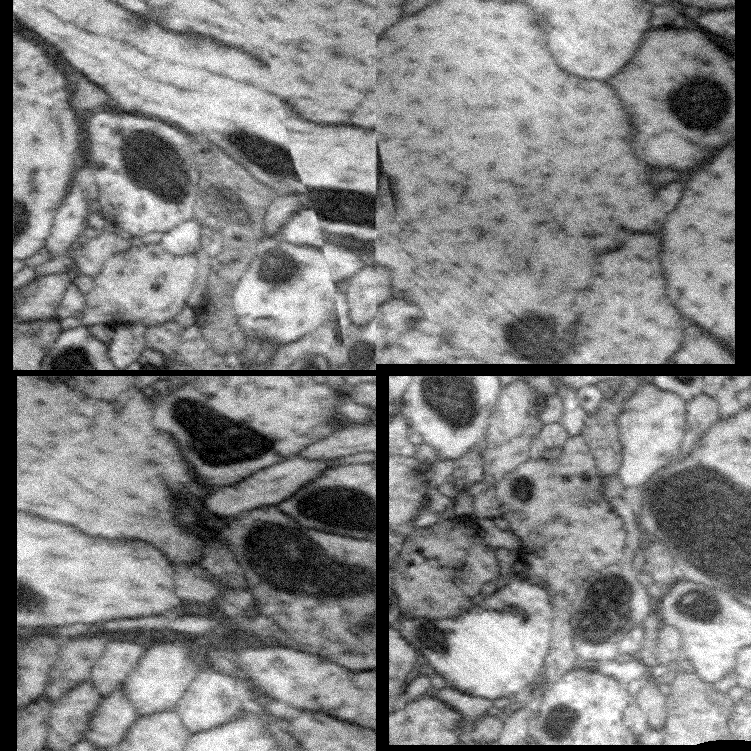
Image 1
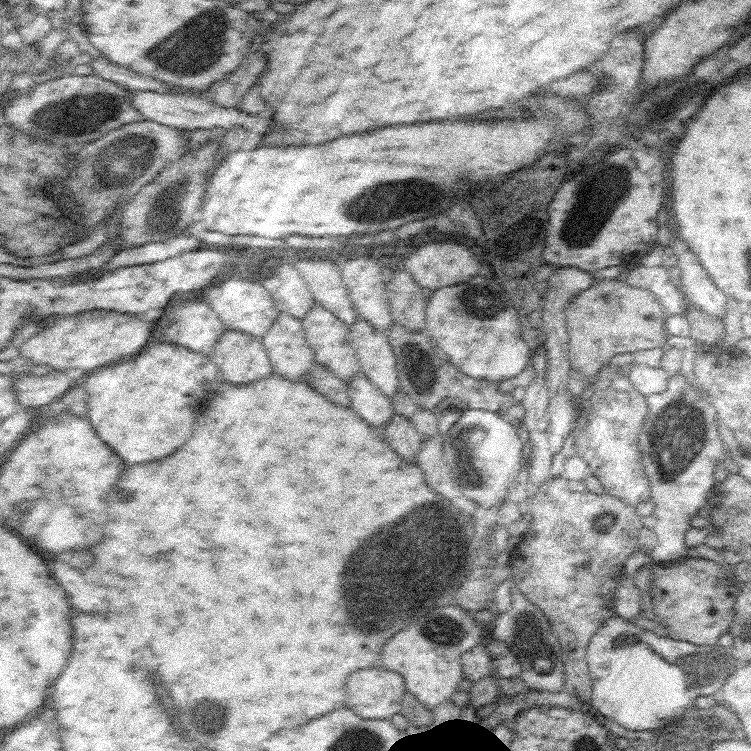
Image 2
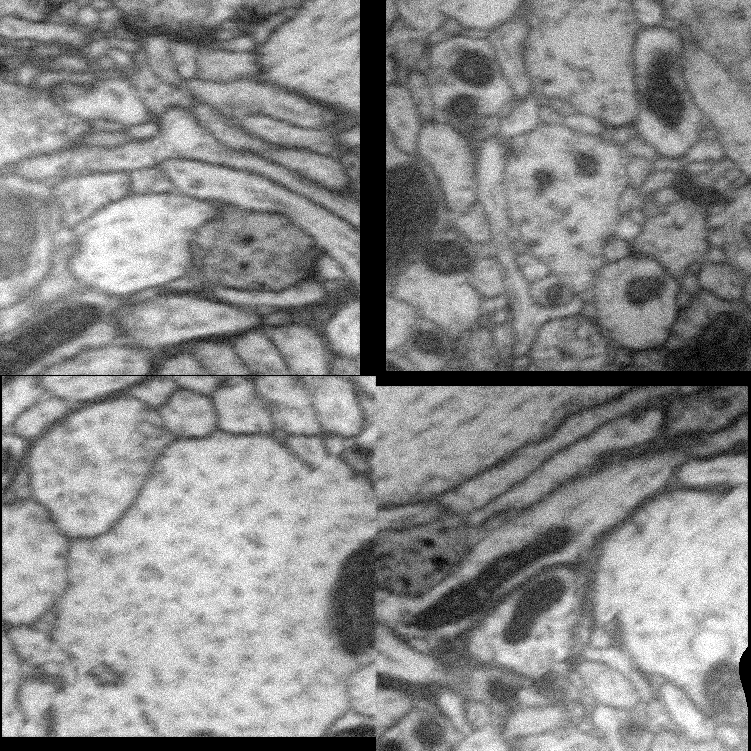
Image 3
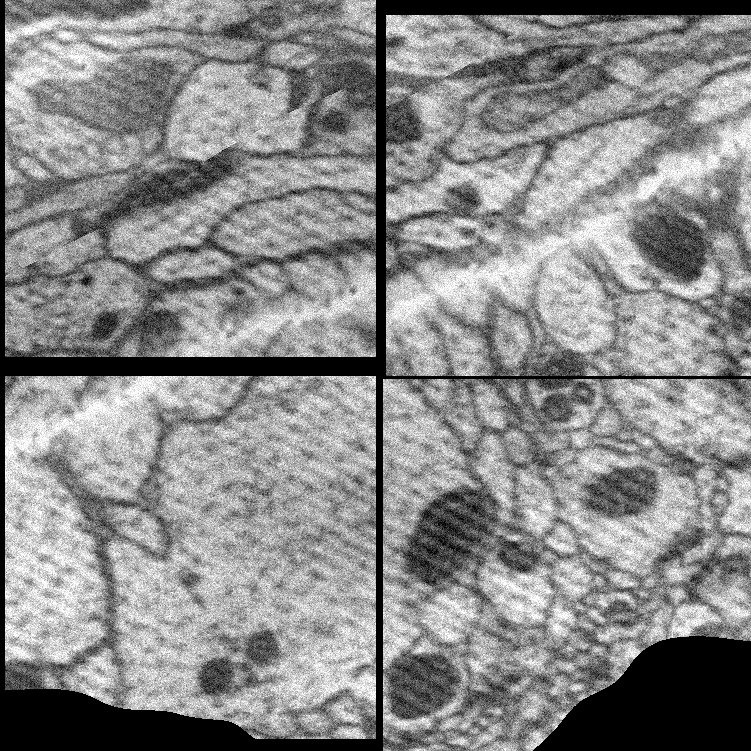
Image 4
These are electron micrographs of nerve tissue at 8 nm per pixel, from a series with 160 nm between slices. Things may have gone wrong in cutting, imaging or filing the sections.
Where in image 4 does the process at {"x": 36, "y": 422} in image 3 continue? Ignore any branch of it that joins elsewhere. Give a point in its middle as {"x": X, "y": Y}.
{"x": 209, "y": 263}

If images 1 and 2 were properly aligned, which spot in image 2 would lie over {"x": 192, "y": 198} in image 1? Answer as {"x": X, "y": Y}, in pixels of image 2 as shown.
{"x": 565, "y": 222}

